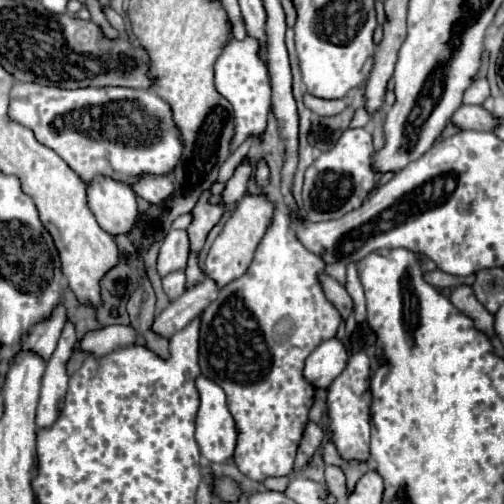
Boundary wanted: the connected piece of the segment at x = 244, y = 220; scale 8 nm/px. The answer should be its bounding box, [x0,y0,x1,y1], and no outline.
[204,195,274,287]

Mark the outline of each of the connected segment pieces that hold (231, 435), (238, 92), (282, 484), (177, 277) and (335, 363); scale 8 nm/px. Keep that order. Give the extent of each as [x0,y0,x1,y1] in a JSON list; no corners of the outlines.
[[196,377,236,463],[216,37,272,149],[264,477,288,493],[162,271,186,301],[304,337,348,389]]

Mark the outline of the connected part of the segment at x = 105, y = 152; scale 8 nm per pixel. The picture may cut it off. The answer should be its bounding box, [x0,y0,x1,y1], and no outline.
[8,83,184,187]

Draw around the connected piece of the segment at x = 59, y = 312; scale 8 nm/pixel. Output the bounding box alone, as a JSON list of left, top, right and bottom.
[22,305,66,361]

